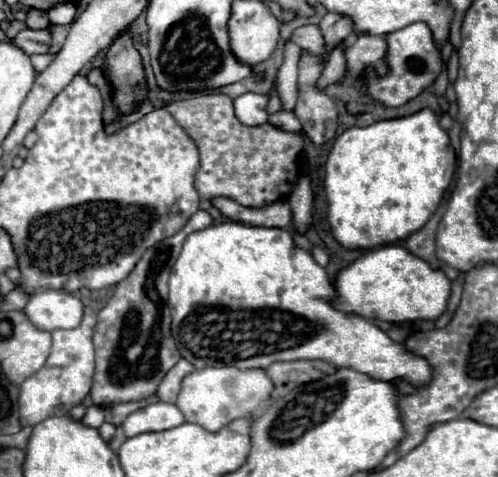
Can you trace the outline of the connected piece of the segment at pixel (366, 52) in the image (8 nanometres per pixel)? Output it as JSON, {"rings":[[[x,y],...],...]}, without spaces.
{"rings":[[[359,36],[355,44],[347,46],[345,58],[347,58],[347,76],[351,76],[353,80],[361,80],[363,72],[367,66],[373,66],[377,70],[377,74],[385,74],[387,72],[387,64],[385,64],[385,38],[381,36]]]}

